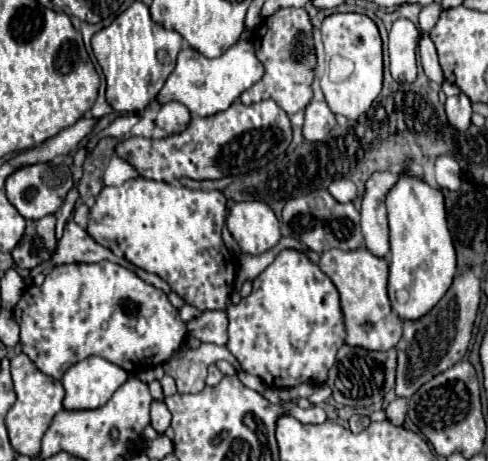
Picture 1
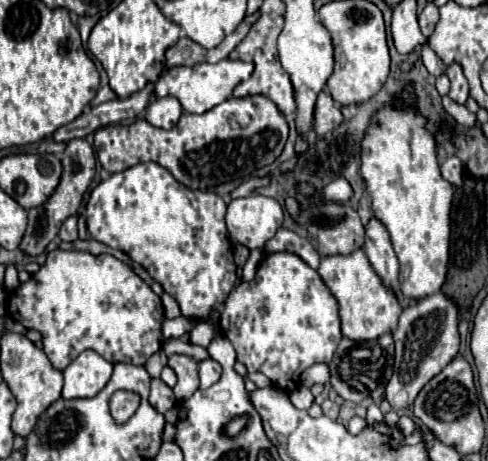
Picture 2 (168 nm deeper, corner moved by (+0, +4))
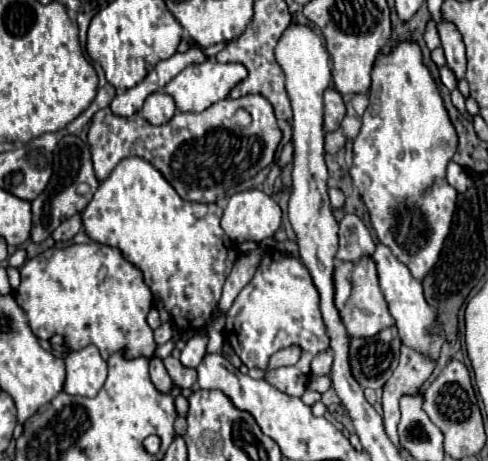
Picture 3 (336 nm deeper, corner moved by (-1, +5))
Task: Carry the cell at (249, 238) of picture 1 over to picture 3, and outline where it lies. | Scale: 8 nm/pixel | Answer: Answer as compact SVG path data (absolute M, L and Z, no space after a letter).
M259 189L235 193L223 211L221 227L235 243L261 243L281 227L281 207Z

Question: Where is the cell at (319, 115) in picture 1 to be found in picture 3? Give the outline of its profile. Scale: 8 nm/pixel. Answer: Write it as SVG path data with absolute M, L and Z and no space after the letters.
M335 89L325 91L325 121L323 129L325 131L337 131L341 121L345 117L345 105L341 99L341 93Z

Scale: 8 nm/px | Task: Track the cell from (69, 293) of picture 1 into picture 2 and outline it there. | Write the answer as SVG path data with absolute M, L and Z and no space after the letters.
M60 248L48 252L46 264L40 266L40 270L34 272L30 280L22 282L22 284L14 290L14 294L10 294L10 298L8 298L8 316L10 316L12 320L16 320L16 322L22 322L28 330L38 330L38 332L44 336L44 352L46 352L46 356L50 358L50 362L52 362L52 366L54 366L56 370L64 370L64 368L66 368L78 354L82 354L84 350L94 350L96 354L100 354L104 360L108 360L108 362L112 362L112 364L116 364L116 362L146 364L146 360L148 360L154 352L158 352L158 350L162 348L160 324L162 324L162 320L164 320L164 308L162 308L160 296L154 294L152 288L150 288L126 262L114 258L112 254L98 254L98 256L94 256L94 254L82 252L82 250L60 250Z

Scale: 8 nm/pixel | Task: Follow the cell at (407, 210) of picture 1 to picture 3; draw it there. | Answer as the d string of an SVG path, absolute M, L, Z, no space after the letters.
M401 43L395 51L377 59L369 99L371 105L363 115L363 127L353 143L351 177L357 191L361 193L363 203L369 209L371 225L379 241L411 269L415 279L423 281L439 261L439 253L451 229L457 191L447 183L445 169L457 149L457 135L443 107L439 89L429 69L423 65L417 43Z

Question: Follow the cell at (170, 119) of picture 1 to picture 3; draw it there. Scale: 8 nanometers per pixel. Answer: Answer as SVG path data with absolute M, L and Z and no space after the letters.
M153 93L147 97L147 101L141 109L141 115L153 125L163 125L175 115L175 111L177 111L177 107L175 107L175 101L171 95Z

